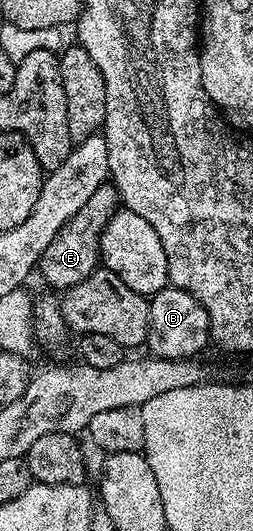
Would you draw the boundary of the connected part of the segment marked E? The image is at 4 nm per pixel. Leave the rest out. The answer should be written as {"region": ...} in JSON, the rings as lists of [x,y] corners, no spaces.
{"region":[[[104,182],[100,188],[91,194],[90,199],[74,217],[70,217],[64,228],[46,245],[46,253],[42,253],[38,264],[38,275],[49,283],[51,290],[63,293],[68,288],[78,285],[78,281],[86,281],[90,273],[94,273],[101,266],[100,238],[106,225],[121,206],[120,192],[111,182]]]}

